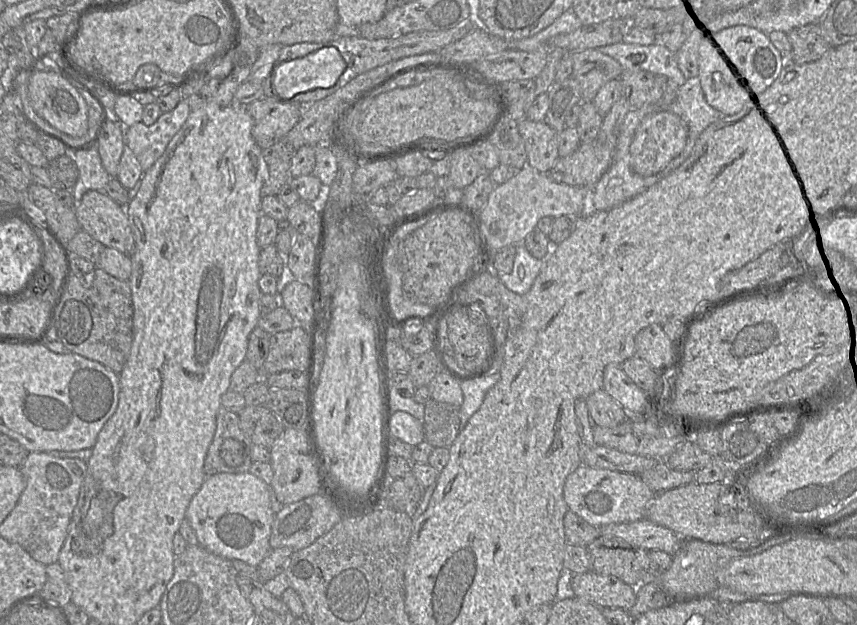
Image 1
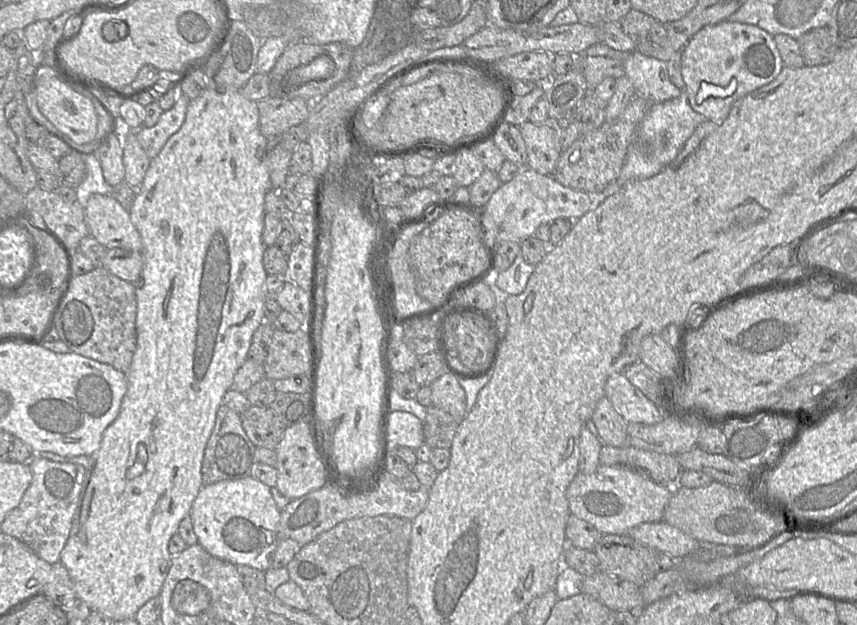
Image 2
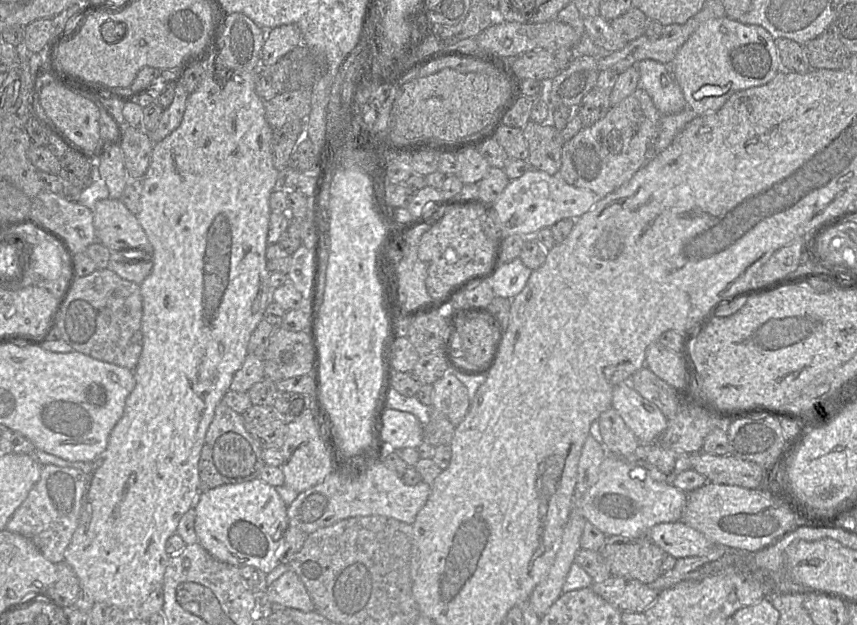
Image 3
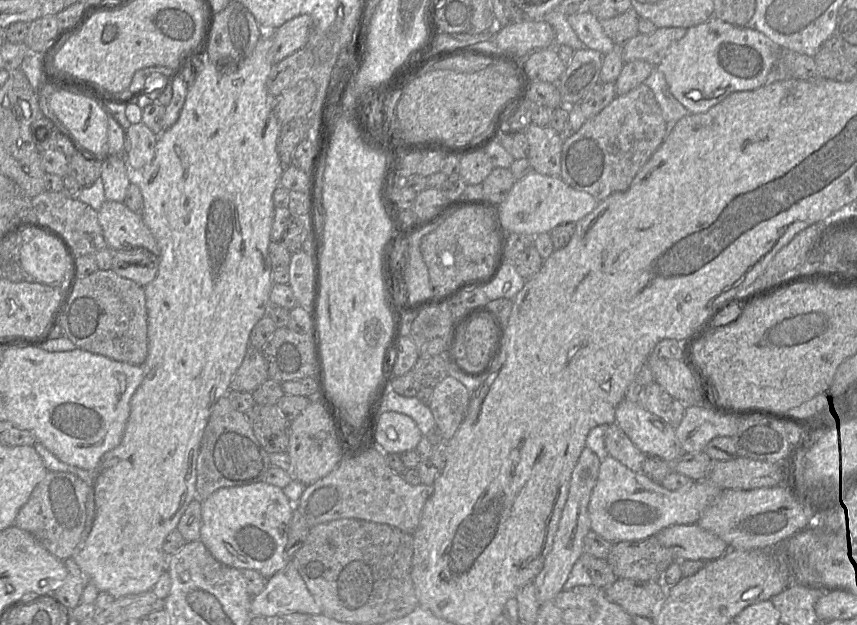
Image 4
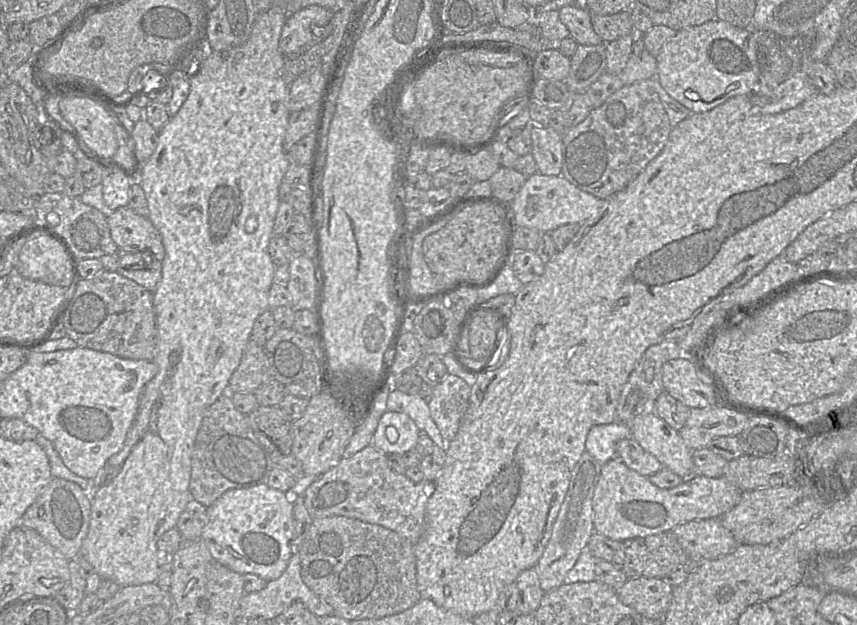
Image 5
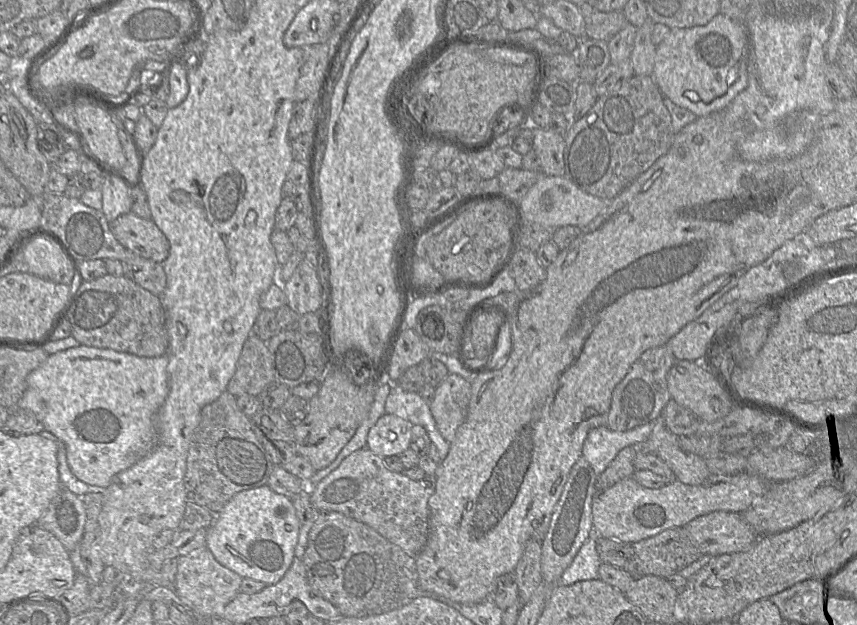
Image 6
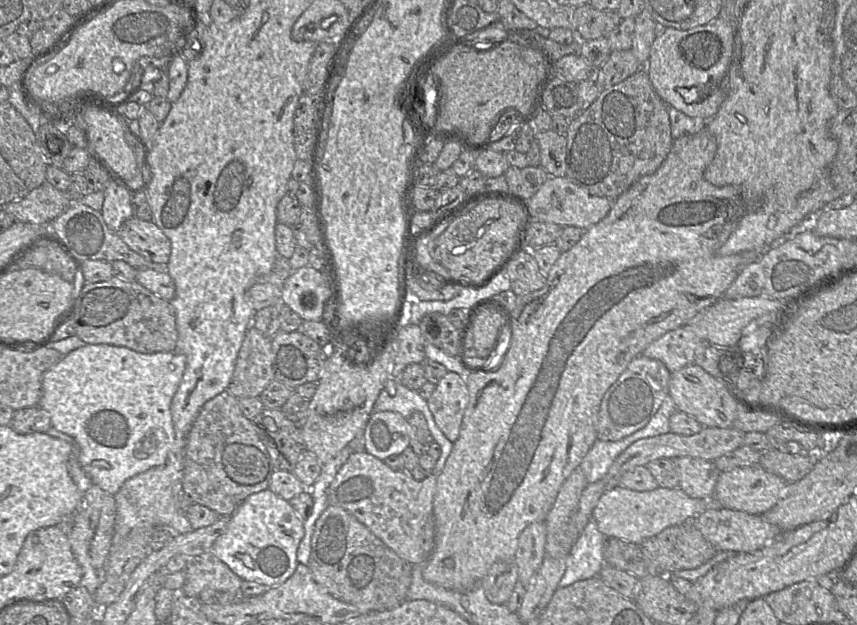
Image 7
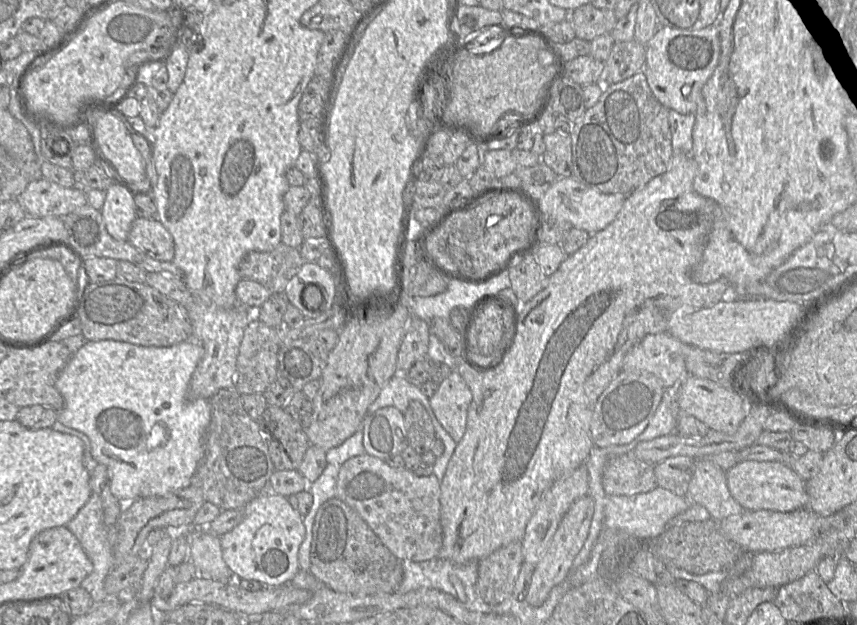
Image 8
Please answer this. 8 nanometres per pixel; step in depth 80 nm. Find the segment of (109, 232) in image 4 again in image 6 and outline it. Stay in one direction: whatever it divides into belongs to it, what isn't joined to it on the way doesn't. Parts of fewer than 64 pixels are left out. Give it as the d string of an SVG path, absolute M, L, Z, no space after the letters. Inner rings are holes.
M130 211L109 223L119 243L134 254L157 263L168 257L169 241L152 219L143 219Z

